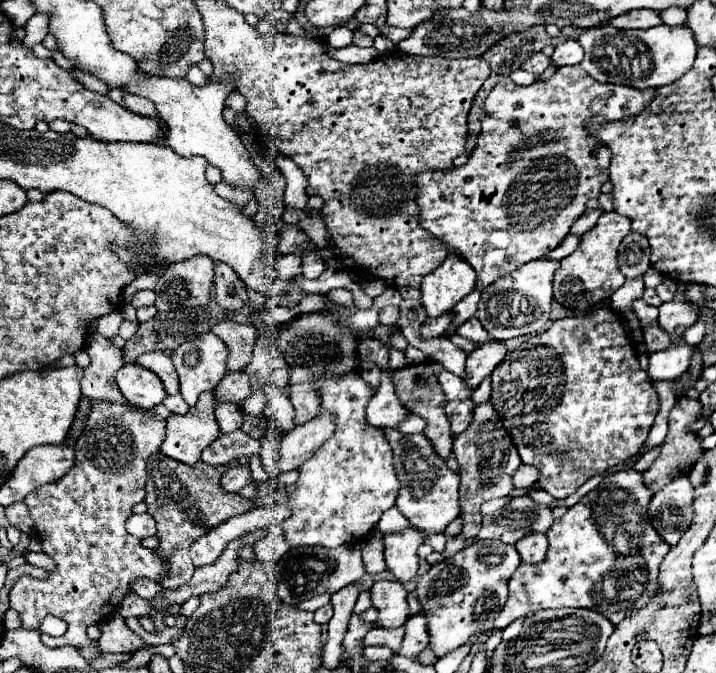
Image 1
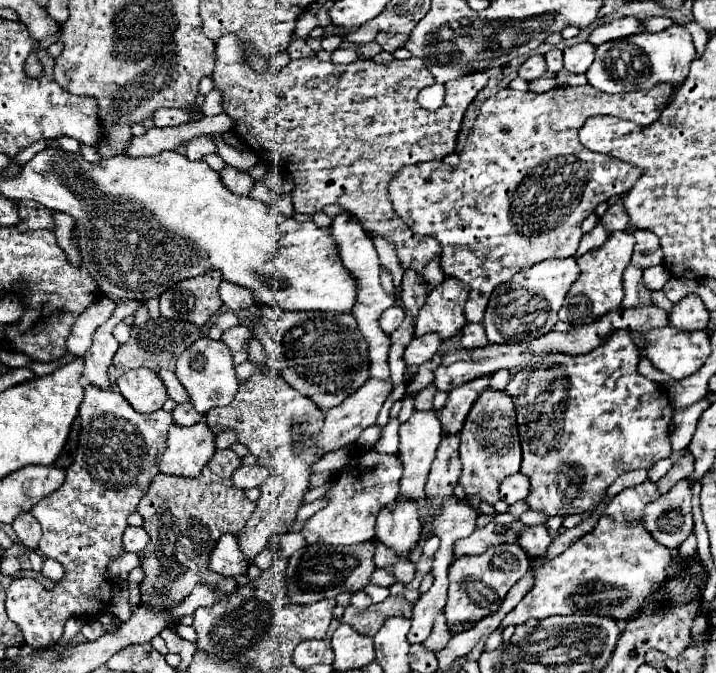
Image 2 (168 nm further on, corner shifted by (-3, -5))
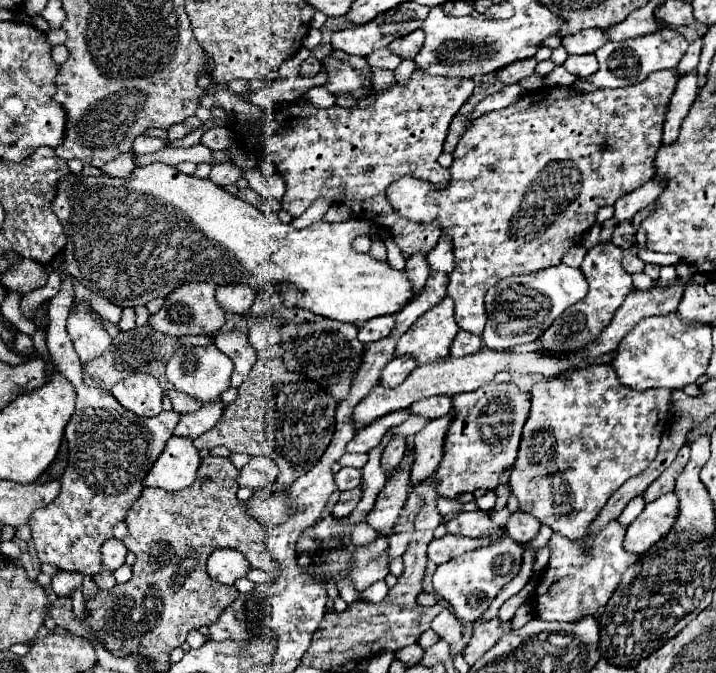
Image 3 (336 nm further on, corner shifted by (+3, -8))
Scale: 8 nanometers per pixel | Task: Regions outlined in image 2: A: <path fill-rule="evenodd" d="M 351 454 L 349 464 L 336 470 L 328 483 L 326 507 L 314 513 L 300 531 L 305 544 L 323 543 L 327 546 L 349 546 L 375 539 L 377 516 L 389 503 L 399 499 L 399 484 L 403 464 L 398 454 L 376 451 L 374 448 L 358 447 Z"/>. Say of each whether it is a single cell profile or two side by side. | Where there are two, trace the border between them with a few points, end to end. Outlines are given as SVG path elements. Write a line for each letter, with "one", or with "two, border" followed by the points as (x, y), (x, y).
A: one

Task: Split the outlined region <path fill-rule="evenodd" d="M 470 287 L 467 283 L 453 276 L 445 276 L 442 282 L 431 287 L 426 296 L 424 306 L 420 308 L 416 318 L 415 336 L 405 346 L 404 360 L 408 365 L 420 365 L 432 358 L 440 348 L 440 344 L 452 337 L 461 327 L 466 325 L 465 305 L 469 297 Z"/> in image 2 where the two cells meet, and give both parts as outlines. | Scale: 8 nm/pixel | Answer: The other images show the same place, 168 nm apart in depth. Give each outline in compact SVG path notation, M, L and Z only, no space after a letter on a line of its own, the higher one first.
M445 276L442 282L431 287L424 306L416 318L415 336L436 332L441 339L452 337L466 325L465 305L470 287L453 276Z
M436 332L414 336L410 344L405 346L404 360L408 365L420 365L432 358L440 348L443 341Z

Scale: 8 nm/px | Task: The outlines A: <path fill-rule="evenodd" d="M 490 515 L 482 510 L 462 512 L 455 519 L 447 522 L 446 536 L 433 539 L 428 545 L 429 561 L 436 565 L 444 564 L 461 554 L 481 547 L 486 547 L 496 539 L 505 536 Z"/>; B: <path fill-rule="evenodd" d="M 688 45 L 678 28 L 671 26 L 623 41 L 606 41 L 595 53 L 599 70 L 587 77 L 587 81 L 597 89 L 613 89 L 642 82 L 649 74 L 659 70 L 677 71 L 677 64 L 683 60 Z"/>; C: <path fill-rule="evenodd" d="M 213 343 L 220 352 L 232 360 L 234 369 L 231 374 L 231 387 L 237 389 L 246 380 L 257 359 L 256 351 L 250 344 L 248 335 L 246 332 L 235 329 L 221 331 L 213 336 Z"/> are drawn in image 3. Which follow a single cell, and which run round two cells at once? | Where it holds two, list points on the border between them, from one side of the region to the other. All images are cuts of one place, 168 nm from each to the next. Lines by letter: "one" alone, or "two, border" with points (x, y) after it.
A: two, border (502, 531), (477, 539), (456, 533), (448, 533)
B: one
C: one

